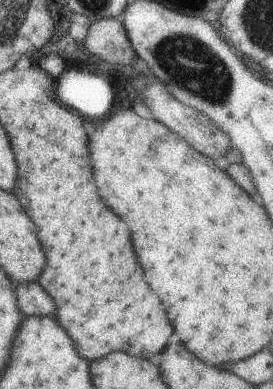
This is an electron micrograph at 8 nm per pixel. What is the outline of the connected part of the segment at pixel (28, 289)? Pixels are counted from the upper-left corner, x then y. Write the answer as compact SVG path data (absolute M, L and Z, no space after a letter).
M32 281L32 283L18 283L16 285L16 299L18 299L18 309L24 315L44 315L52 316L56 311L54 301L48 297L48 293L44 293L44 289Z

